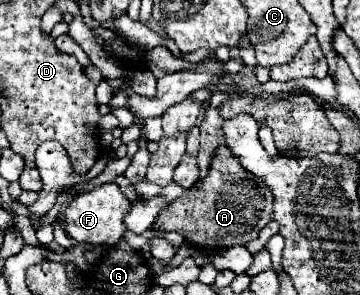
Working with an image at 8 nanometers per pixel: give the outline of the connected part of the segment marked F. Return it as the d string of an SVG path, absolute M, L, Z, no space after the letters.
M114 183L100 185L88 193L76 195L62 211L62 221L66 233L78 243L94 243L94 245L116 245L124 235L124 213L128 213L130 201L120 193Z

